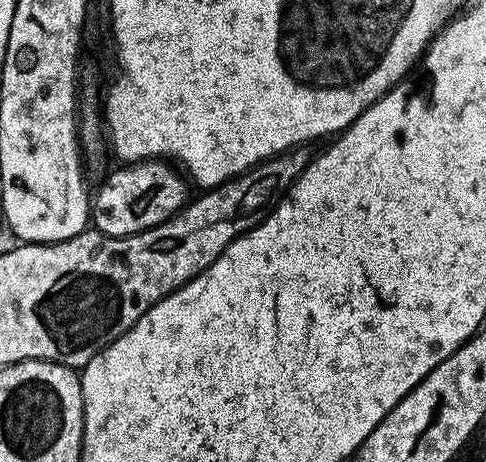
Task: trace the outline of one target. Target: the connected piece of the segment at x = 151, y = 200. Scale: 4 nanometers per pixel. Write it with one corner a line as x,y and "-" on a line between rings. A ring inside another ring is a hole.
159,158
132,161
129,167
109,170
104,181
91,196
90,223
95,230
116,239
123,235
139,235
141,231
157,227
178,214
190,199
185,176
171,162

